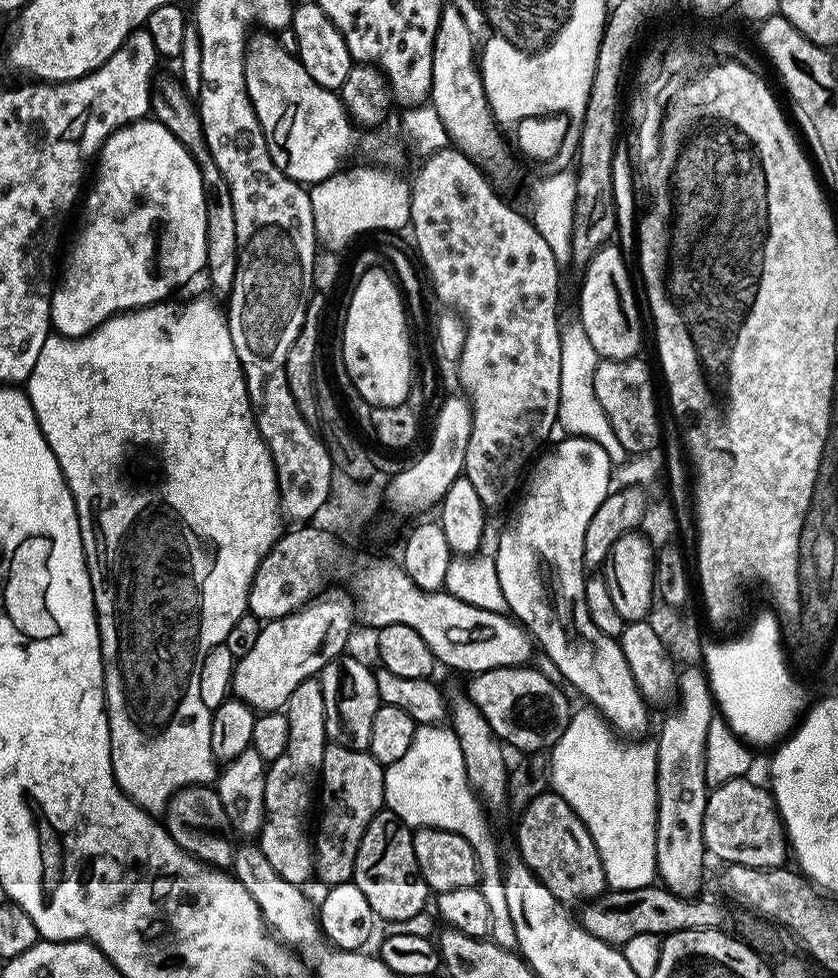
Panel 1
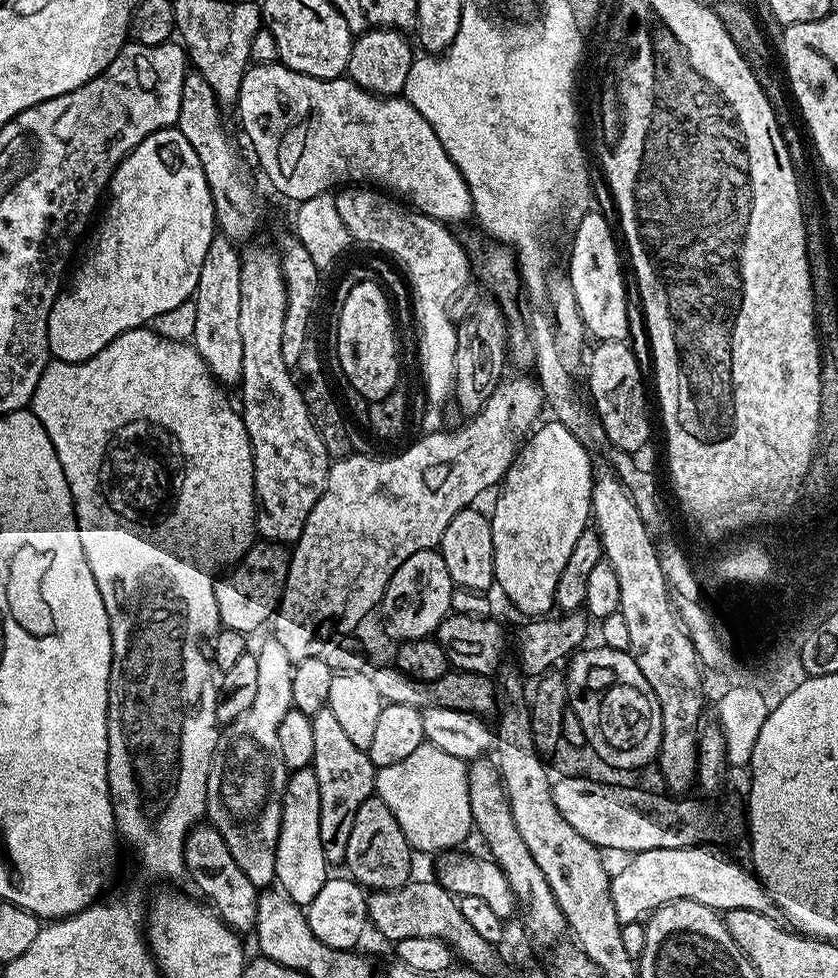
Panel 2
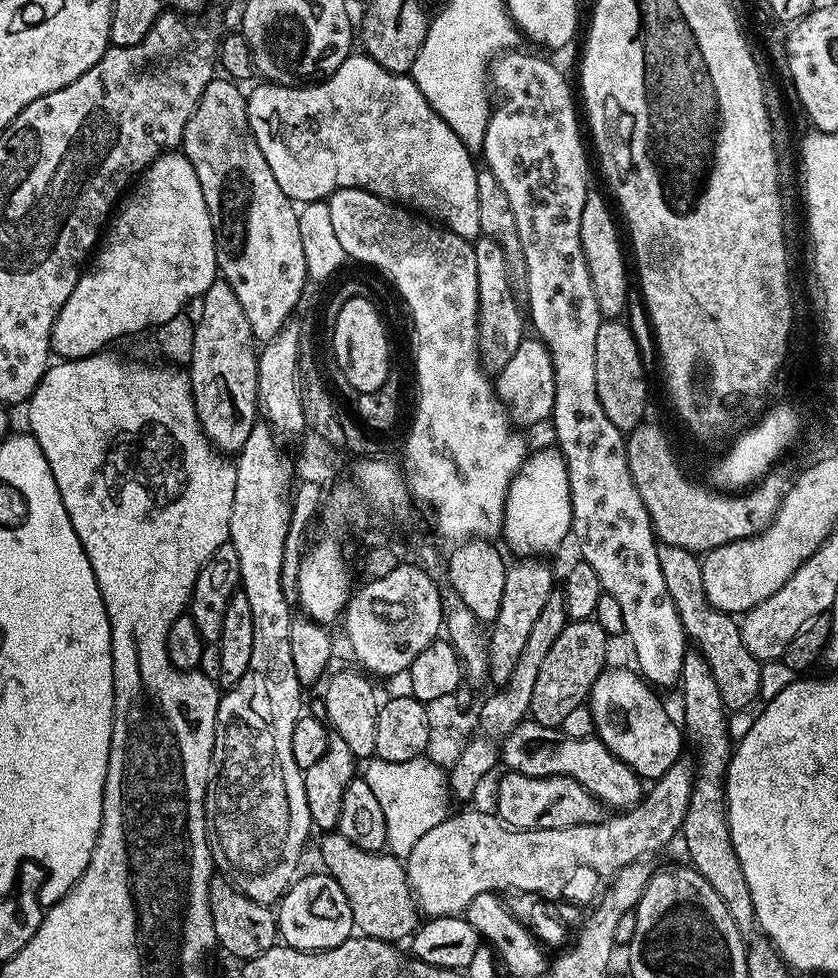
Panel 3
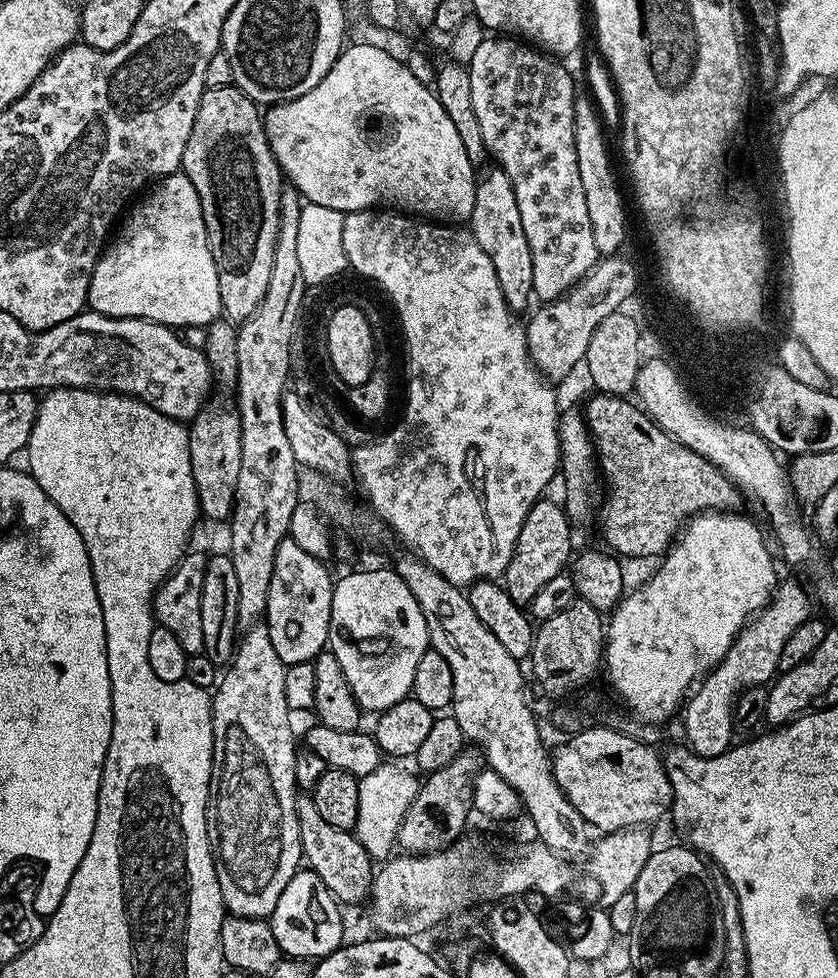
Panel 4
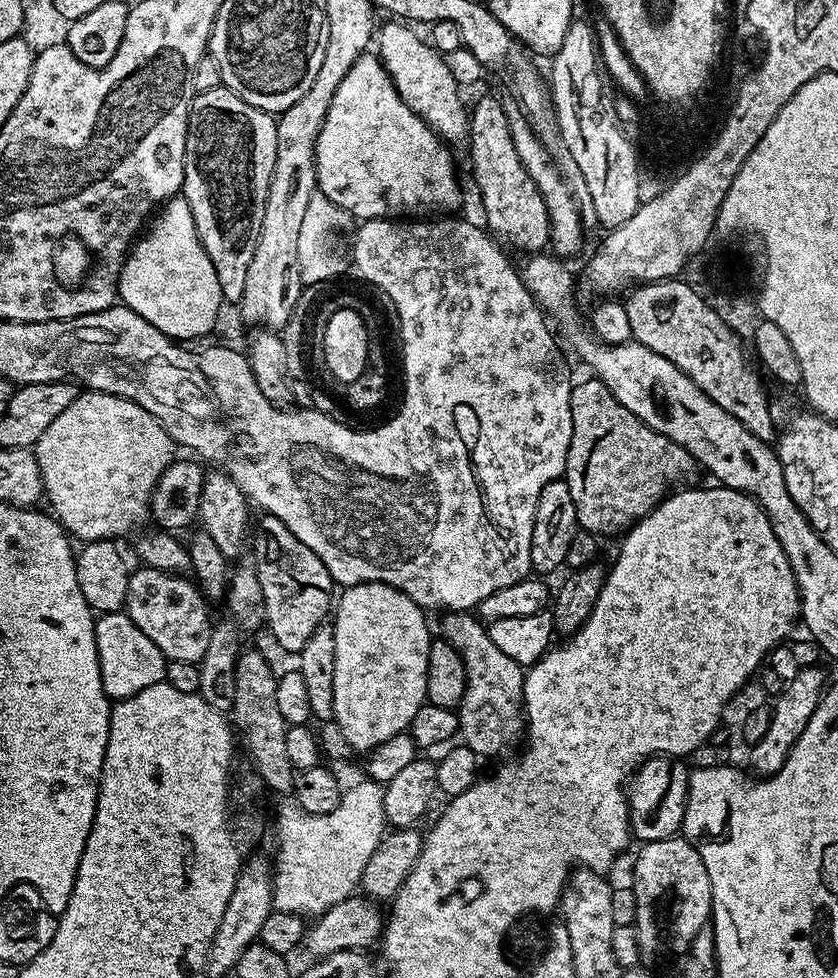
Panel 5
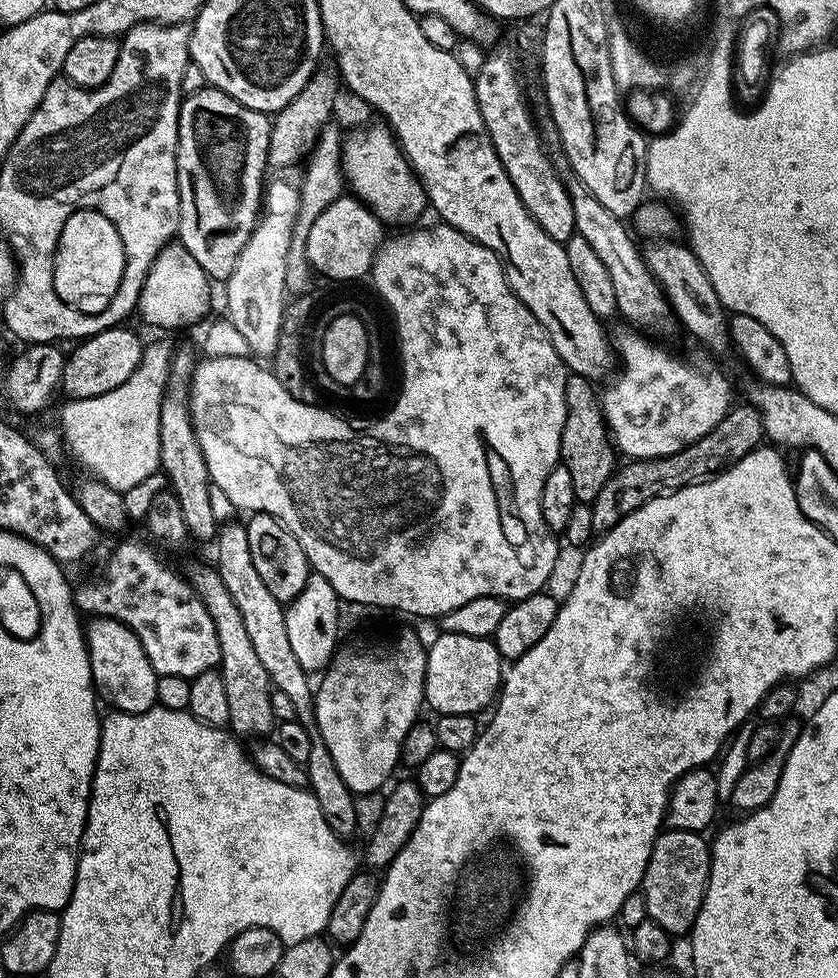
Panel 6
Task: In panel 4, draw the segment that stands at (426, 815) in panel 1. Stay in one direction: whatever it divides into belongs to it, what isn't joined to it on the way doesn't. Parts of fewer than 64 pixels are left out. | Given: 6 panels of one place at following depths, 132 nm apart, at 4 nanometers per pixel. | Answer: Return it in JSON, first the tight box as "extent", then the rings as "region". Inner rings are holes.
{"extent":[354,762,421,862],"region":[[[382,762],[373,772],[360,780],[358,818],[354,835],[376,862],[383,862],[393,855],[398,844],[402,818],[406,818],[410,804],[414,802],[421,786],[419,779],[415,780],[406,769],[399,768],[396,764],[399,763]]]}

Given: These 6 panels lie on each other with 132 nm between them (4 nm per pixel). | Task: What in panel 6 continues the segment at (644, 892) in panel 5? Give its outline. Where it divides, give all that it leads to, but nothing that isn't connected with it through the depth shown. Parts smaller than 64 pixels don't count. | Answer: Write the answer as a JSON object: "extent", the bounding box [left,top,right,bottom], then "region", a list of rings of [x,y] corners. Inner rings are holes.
{"extent":[642,830,712,938],"region":[[[664,830],[650,850],[642,885],[648,919],[658,922],[673,938],[691,933],[708,889],[712,854],[709,841],[704,838],[699,832]]]}

